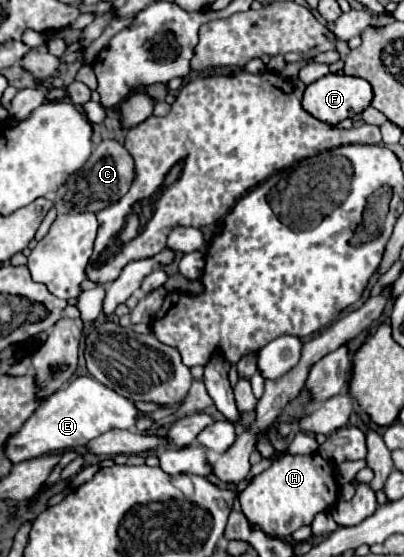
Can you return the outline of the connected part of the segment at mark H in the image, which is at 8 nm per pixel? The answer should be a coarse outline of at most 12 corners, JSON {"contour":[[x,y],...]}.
{"contour":[[320,454],[282,456],[238,500],[252,528],[286,540],[334,508]]}

